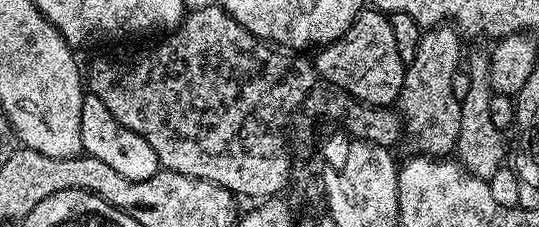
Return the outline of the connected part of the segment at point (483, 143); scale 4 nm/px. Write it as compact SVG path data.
M487 51L476 52L469 60L467 57L466 71L472 81L466 98L460 100L462 122L458 130L458 142L454 153L455 159L465 168L469 176L477 176L478 179L486 181L489 181L494 172L505 163L505 133L498 126L494 126L490 118L490 102L494 93L488 81L488 58Z

